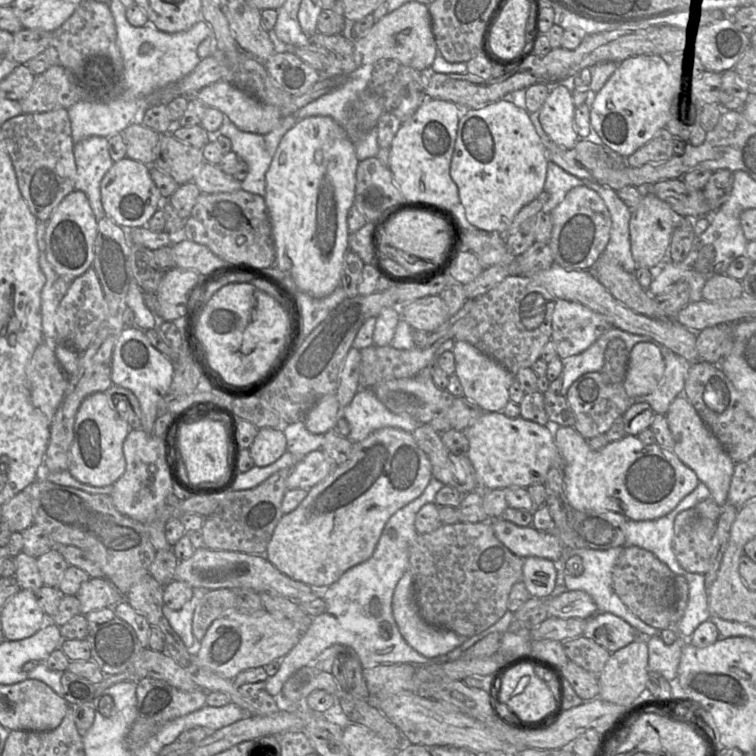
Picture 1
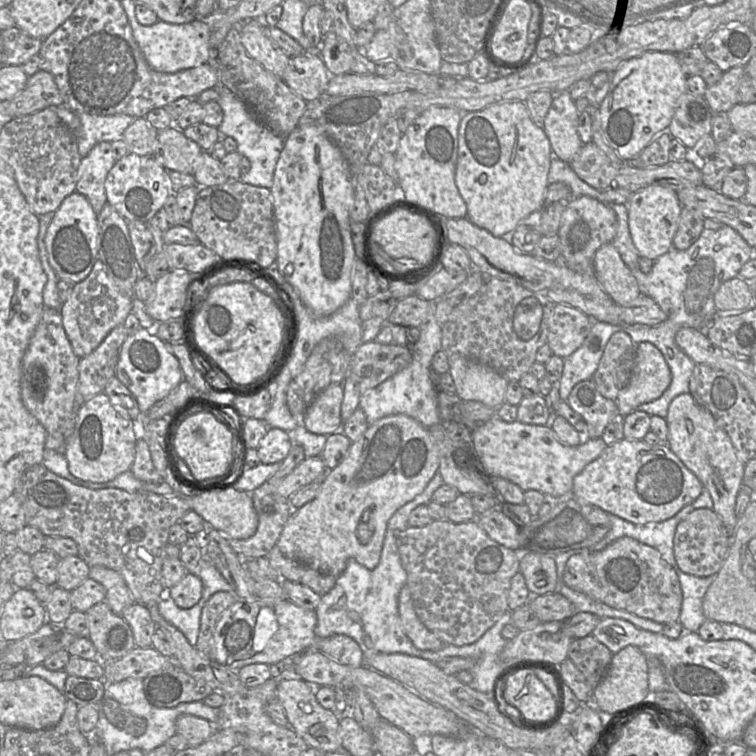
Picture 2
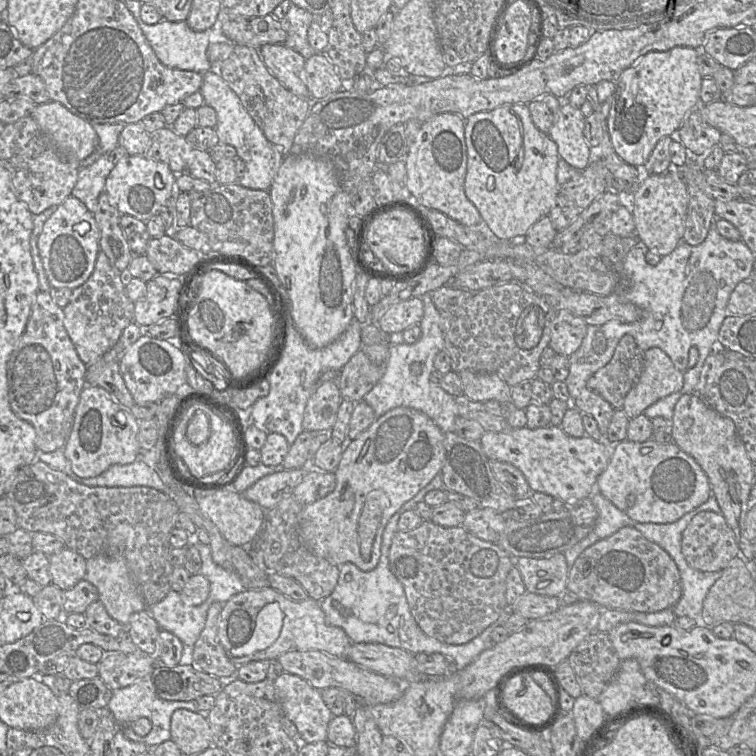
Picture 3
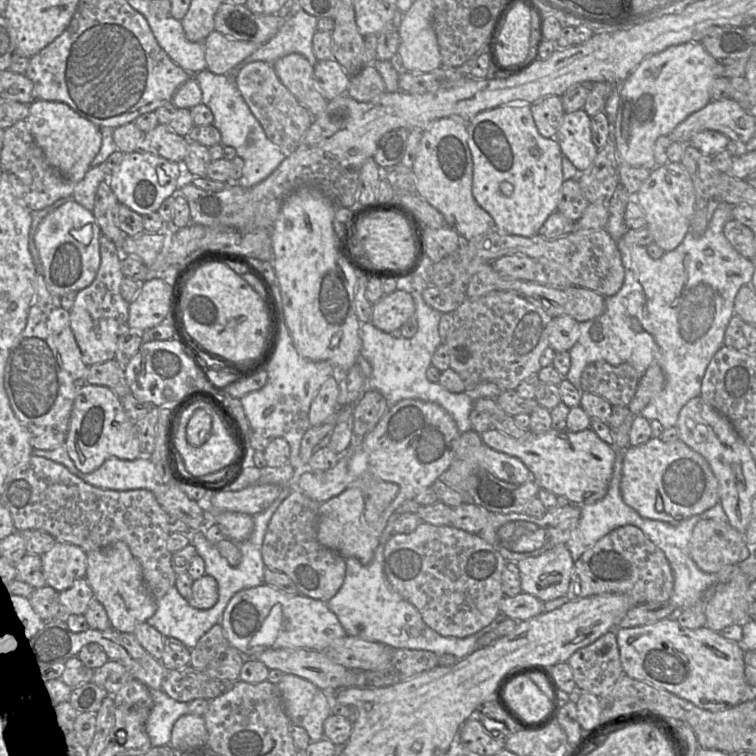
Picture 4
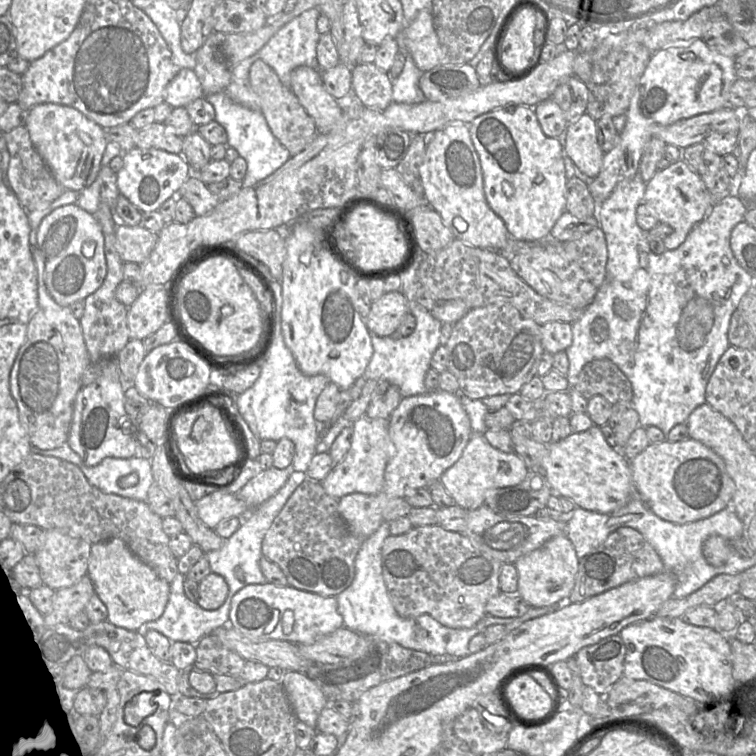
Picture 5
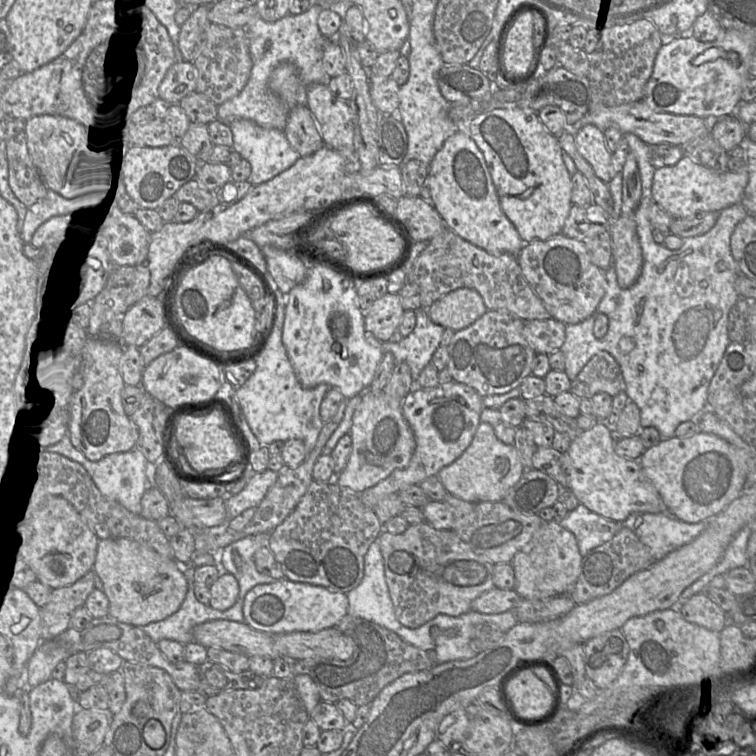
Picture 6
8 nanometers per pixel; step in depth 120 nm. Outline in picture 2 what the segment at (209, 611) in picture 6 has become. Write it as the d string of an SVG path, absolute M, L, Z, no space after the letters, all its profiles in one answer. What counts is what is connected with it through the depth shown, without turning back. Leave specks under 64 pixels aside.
M202 590L202 595L201 595L199 602L189 609L182 609L182 608L178 607L177 604L174 602L174 600L170 596L167 596L166 594L157 603L159 613L162 615L162 617L166 621L168 621L169 623L174 625L178 630L180 630L184 634L184 636L187 638L190 645L192 645L192 646L196 646L196 643L198 640L201 611L206 603L206 602L200 602L202 600L203 596L204 596L204 592Z

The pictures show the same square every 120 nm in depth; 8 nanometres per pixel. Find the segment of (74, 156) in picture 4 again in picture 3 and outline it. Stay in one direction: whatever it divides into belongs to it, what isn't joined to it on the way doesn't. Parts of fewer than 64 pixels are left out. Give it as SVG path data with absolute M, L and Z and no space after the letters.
M50 100L47 103L38 104L30 116L69 164L80 164L97 148L98 136L92 125L73 114L59 102Z

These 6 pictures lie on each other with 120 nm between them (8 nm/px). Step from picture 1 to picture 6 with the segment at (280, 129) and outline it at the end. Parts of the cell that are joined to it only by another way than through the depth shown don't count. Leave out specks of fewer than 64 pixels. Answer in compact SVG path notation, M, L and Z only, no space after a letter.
M235 119L228 123L233 134L231 150L240 154L242 159L251 165L251 174L248 181L253 185L265 183L285 170L289 169L300 158L300 155L291 147L283 131L258 126L252 121Z

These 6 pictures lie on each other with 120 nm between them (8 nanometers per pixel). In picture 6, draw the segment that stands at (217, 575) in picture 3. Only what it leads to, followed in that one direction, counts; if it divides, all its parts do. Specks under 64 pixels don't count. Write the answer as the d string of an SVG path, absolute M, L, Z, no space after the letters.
M270 533L250 535L229 544L218 554L219 562L223 565L224 570L232 574L239 584L239 594L235 604L230 609L222 612L226 613L228 611L228 615L226 615L226 617L229 619L229 621L235 621L239 623L244 622L243 604L248 591L258 584L270 584L275 581L275 579L271 576L260 573L254 563L255 552L263 546L268 546L269 539Z

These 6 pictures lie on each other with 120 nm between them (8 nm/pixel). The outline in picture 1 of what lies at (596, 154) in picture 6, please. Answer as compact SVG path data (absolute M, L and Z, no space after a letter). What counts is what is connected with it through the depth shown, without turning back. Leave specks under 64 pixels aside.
M569 83L550 86L543 106L537 112L547 136L560 148L571 149L580 139L574 128L575 105Z

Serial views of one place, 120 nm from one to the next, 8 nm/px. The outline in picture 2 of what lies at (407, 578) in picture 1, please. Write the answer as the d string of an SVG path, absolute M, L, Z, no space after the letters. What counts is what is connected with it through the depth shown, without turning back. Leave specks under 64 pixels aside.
M407 584L402 587L398 596L398 613L406 636L419 650L438 651L445 643L429 631L419 620L412 604Z

